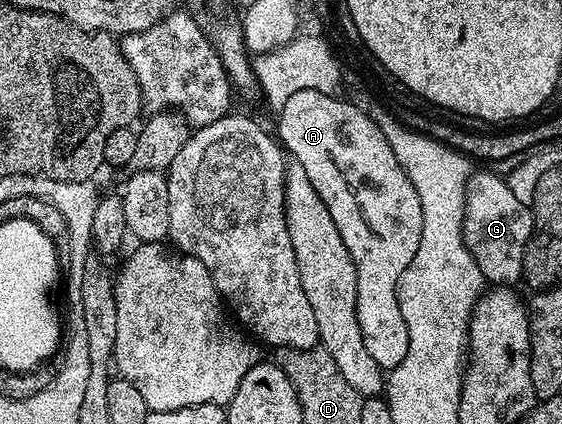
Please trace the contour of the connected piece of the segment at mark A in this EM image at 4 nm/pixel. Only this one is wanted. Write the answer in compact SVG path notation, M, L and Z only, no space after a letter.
M302 89L302 93L294 93L294 97L282 105L277 119L280 120L276 123L275 134L281 148L295 163L302 165L302 169L306 169L310 185L318 189L318 197L322 197L326 209L330 209L330 217L334 217L334 225L338 225L338 233L342 233L346 249L350 249L350 257L358 273L356 312L364 344L370 357L378 361L381 371L390 372L402 365L402 357L406 357L408 348L408 330L396 286L406 265L410 265L410 261L414 261L414 253L418 253L418 241L422 241L422 201L418 201L418 189L414 189L404 167L398 165L392 143L386 141L379 125L347 98Z

